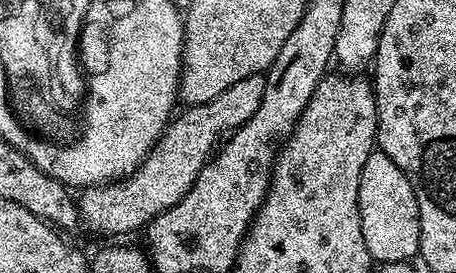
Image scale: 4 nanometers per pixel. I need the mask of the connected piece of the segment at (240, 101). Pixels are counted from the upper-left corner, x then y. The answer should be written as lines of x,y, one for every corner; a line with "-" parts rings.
250,75
226,88
221,95
215,96
208,103
198,103
181,109
169,121
164,135
156,141
152,151
145,156
144,162
133,174
123,180
90,186
79,191
81,223
85,227
88,225
96,234
132,234
135,230
143,231
149,222
162,212
174,208
174,204
178,204
178,200
182,200
186,192
190,192
194,180
198,180
202,168
213,157
221,139
237,126
248,123
250,116
258,112
265,92
265,75

